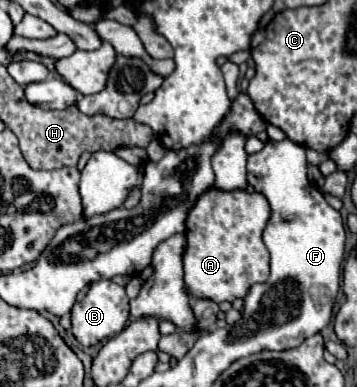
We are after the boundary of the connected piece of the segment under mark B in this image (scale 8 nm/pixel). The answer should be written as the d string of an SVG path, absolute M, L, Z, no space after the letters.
M96 281L88 287L86 295L70 311L72 335L78 339L80 345L92 347L118 335L126 327L128 317L130 317L130 311L128 311L128 297L124 287L116 285L114 281Z

